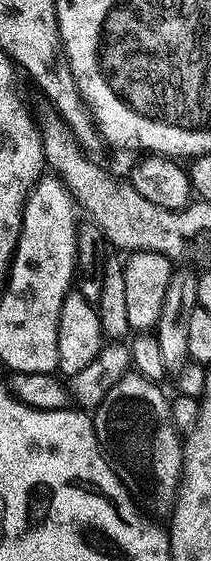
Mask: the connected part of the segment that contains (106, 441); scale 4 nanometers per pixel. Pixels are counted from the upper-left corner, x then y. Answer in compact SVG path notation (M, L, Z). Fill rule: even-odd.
M128 373L117 385L113 385L113 389L109 389L109 393L105 393L99 406L94 408L93 422L99 445L103 448L103 456L107 458L113 473L117 473L117 477L123 481L124 489L152 520L167 521L175 511L179 481L183 478L184 440L171 416L171 399L159 386L154 379L147 379L138 373Z

